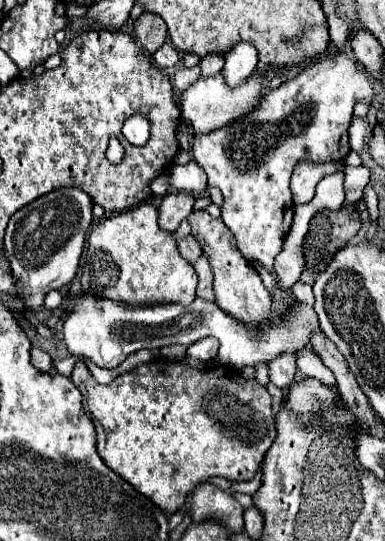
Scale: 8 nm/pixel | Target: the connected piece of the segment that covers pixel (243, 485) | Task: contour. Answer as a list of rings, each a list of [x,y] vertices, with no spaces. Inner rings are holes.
[[[261,470],[249,482],[233,482],[233,490],[235,492],[243,492],[243,494],[249,494],[249,496],[253,496],[259,490],[259,486],[261,486]]]

